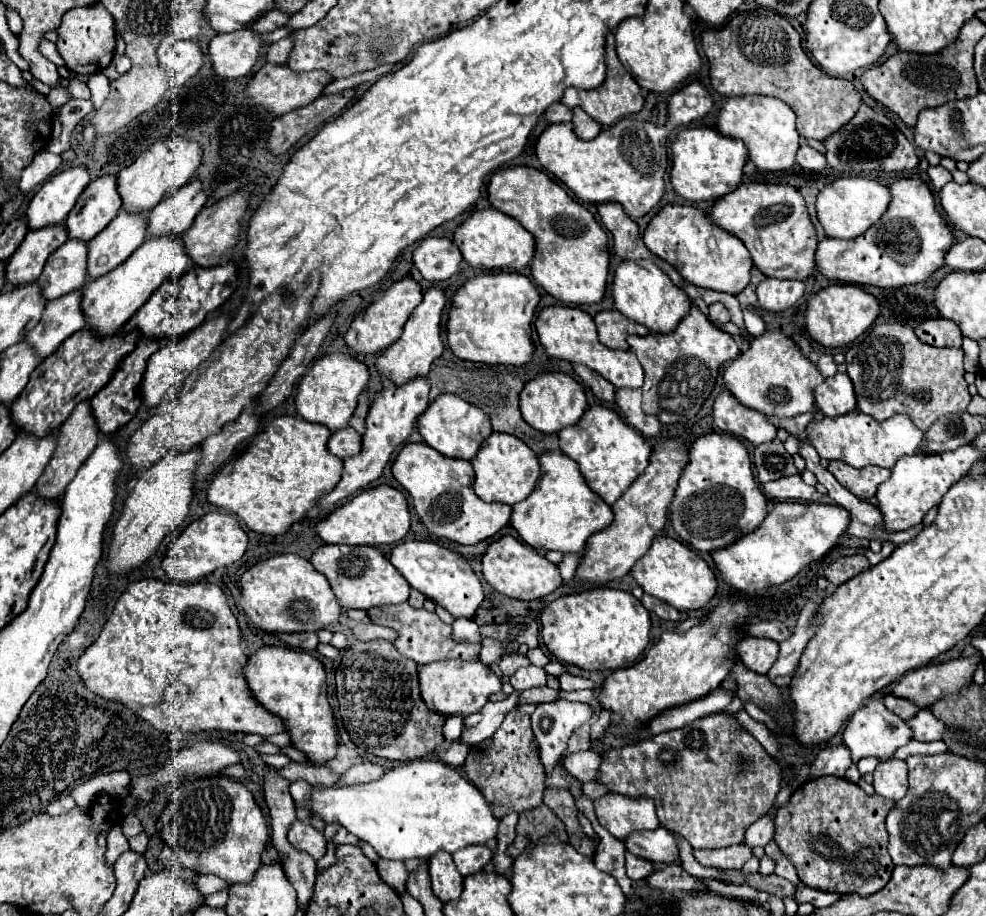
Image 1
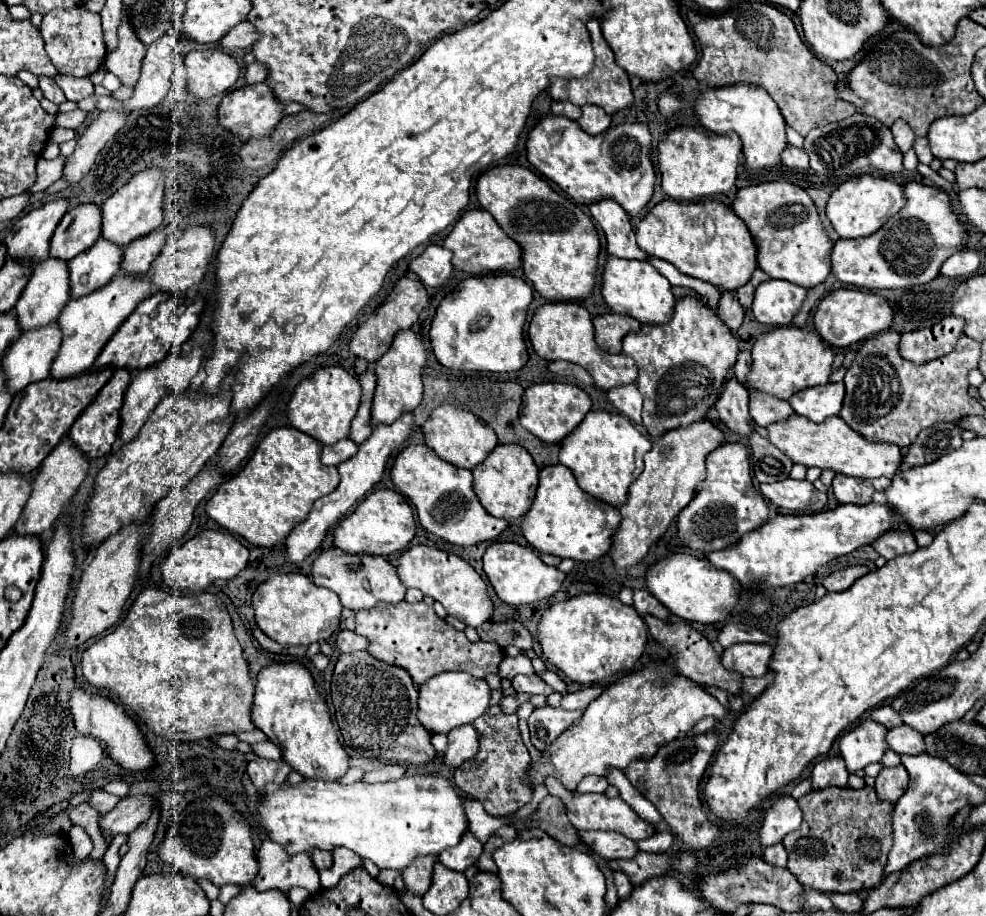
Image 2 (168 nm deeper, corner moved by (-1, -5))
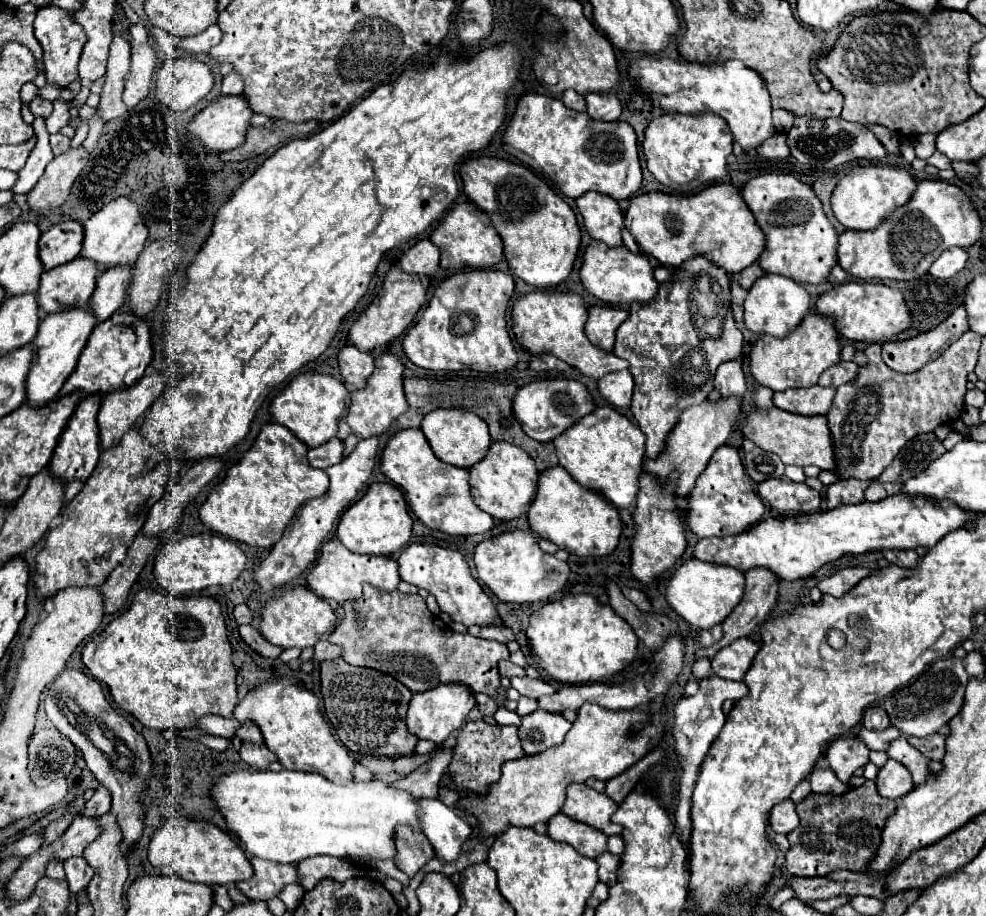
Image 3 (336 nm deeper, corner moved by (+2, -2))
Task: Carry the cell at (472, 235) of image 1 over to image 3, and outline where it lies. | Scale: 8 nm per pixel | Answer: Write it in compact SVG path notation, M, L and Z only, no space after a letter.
M472 202L454 204L440 220L438 228L430 234L430 240L440 248L440 266L450 270L478 270L492 268L504 260L504 246L498 232L490 224L490 218Z

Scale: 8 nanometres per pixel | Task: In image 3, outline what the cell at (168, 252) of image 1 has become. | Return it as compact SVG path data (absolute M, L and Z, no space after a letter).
M86 306L86 308L70 308L70 310L62 310L56 314L48 314L38 328L38 334L34 338L34 352L36 352L36 362L32 362L32 370L28 374L28 402L32 406L42 406L46 402L50 402L52 398L58 396L60 388L64 386L64 382L68 380L68 376L74 372L78 358L82 354L82 350L86 348L86 342L92 334L92 330L96 328L98 320L94 316L94 312Z

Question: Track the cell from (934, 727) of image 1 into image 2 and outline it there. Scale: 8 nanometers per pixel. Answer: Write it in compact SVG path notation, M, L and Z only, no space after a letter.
M899 725L887 731L887 745L889 749L893 749L895 753L905 753L905 755L919 755L925 751L925 743L923 743L923 735L917 733L915 729L907 727L907 725Z

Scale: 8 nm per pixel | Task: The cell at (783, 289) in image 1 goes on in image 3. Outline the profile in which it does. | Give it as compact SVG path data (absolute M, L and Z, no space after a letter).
M764 274L752 284L748 292L748 298L744 302L744 324L752 332L782 338L800 324L808 308L810 308L810 296L800 284L778 274Z

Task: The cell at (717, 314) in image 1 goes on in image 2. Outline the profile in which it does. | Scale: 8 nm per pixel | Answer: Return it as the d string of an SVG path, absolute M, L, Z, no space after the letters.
M723 291L721 293L721 299L719 299L719 315L723 321L727 321L727 325L737 331L743 323L743 315L745 315L745 309L739 305L735 293L731 291Z

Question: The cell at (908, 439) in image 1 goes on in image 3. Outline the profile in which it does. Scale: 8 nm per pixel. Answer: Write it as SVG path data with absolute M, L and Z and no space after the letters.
M774 408L770 412L748 412L748 422L742 426L742 432L748 440L756 442L762 450L772 450L780 456L784 464L808 466L814 464L820 470L836 470L836 454L832 432L828 428L826 416L800 416Z

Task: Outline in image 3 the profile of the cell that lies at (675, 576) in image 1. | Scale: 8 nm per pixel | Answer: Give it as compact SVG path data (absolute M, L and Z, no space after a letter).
M698 558L686 560L678 570L666 580L666 600L670 608L682 616L694 628L712 628L722 624L724 618L734 610L744 594L744 574L732 566L708 564Z

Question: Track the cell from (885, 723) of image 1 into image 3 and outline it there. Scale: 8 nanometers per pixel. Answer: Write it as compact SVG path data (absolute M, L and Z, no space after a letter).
M840 736L826 750L828 764L842 782L848 782L852 772L868 762L868 754L868 746L864 746L864 742L854 736Z

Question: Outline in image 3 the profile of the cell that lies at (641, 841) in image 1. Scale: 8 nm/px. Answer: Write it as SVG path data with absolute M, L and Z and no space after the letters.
M556 814L548 820L548 836L558 842L566 842L574 846L582 856L598 858L608 850L608 836L588 824L576 822L566 814Z

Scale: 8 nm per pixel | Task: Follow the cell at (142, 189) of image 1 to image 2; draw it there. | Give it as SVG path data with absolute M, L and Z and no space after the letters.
M147 169L131 177L115 195L101 205L101 239L111 241L119 247L153 233L163 223L163 199L165 199L165 177L161 169Z

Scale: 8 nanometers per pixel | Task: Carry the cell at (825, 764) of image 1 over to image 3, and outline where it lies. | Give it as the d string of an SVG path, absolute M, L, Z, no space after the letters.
M816 766L812 770L810 784L812 784L812 792L830 792L830 794L844 794L850 788L848 784L836 778L832 768L822 768L822 766Z

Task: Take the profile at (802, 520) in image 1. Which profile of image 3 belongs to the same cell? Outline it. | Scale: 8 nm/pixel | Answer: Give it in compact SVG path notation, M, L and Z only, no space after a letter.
M896 494L878 502L864 500L860 504L842 504L828 512L784 518L770 516L732 538L702 538L694 548L694 556L702 562L726 564L742 572L762 566L782 580L798 580L812 576L820 566L844 554L864 554L886 548L932 548L942 536L968 524L968 520L970 514L952 502Z

